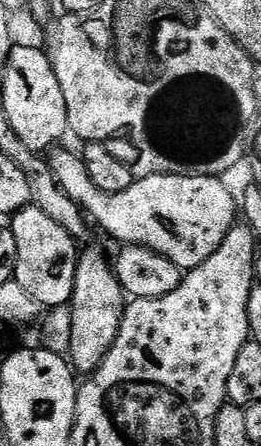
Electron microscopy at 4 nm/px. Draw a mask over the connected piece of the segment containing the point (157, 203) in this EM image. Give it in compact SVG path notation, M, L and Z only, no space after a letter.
M58 145L49 152L48 162L52 169L52 177L64 189L68 197L91 220L94 219L114 239L119 239L119 244L131 247L147 247L157 253L168 257L183 272L190 271L196 265L208 261L216 249L228 237L228 233L236 225L236 195L222 184L221 178L212 175L147 175L135 178L134 183L124 193L104 193L92 185L92 177L88 177L88 169L84 165L81 154L77 150L69 151L68 148Z

